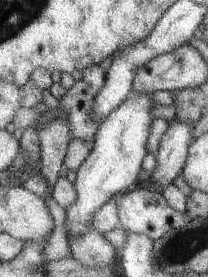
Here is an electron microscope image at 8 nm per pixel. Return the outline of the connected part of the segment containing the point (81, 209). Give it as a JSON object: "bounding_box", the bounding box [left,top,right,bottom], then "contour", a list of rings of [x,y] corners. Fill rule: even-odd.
{"bounding_box":[63,92,153,241],"contour":[[[131,92],[117,108],[111,110],[111,114],[107,114],[105,120],[101,121],[89,154],[76,170],[73,190],[77,196],[73,204],[64,209],[66,218],[63,230],[69,241],[71,236],[77,238],[90,229],[91,218],[97,208],[101,208],[113,196],[137,185],[137,172],[146,153],[146,140],[152,120],[149,110],[153,104],[150,92]]]}

